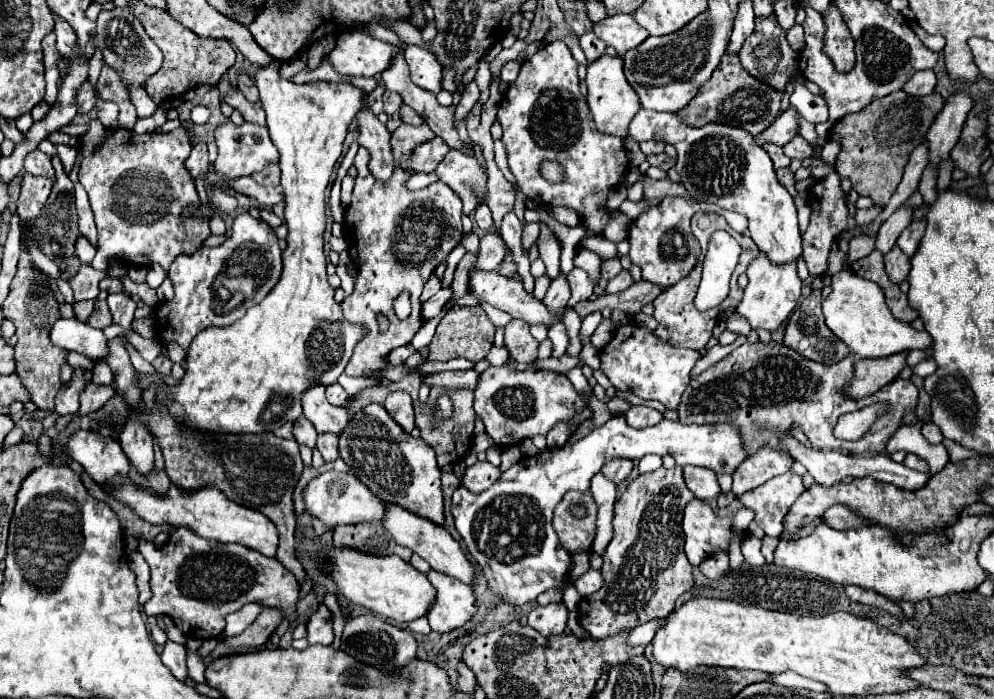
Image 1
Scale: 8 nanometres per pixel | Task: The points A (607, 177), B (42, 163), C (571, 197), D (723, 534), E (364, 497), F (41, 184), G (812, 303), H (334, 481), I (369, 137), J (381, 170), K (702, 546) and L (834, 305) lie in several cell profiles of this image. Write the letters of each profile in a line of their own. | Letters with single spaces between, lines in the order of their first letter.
A C
B
D K
E H
F
G
I J
L

